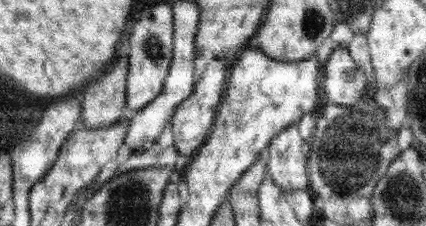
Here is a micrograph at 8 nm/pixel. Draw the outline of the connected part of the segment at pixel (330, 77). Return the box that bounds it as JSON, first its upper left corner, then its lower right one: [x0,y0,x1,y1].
[321,45,368,107]

